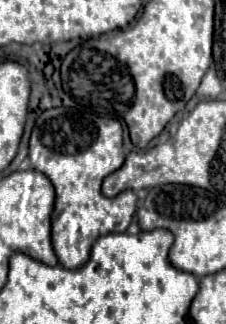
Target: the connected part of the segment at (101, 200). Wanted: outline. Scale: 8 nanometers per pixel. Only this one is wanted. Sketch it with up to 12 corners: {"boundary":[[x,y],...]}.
{"boundary":[[44,111],[30,161],[54,189],[52,247],[78,269],[128,229],[136,193],[100,193],[124,163],[114,117]]}

